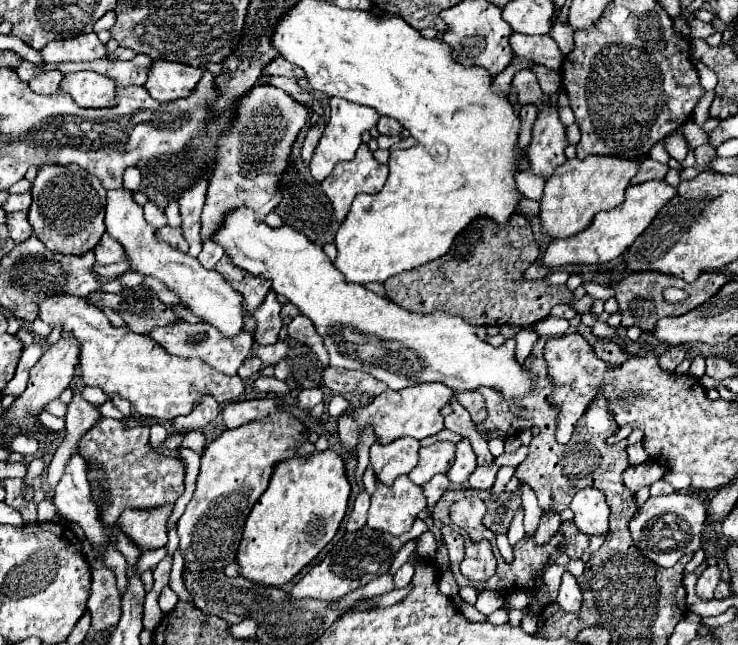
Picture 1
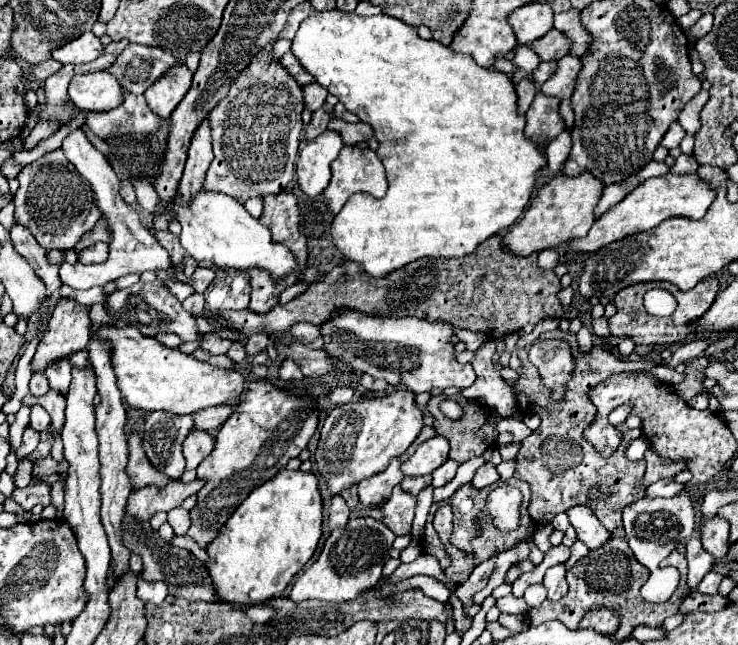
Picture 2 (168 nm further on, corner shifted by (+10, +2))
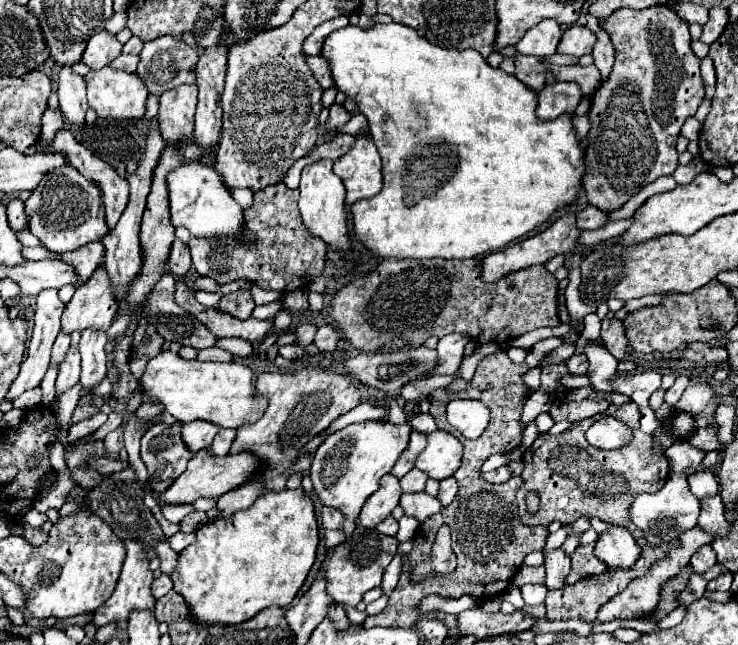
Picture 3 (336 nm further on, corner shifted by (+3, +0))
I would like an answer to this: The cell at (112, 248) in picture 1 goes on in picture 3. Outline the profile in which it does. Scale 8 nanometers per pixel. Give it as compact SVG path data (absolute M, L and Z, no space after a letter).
M89 242L85 246L81 246L81 250L73 250L69 254L63 254L63 262L71 264L77 274L79 280L85 282L99 266L103 266L103 258L105 258L105 248L101 242Z

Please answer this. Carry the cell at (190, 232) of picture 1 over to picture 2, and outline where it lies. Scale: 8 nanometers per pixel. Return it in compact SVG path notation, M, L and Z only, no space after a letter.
M204 118L200 126L196 128L190 148L188 148L188 160L184 168L184 176L180 180L178 192L182 194L182 200L192 200L196 192L202 188L204 174L212 162L212 138L210 138L210 120Z

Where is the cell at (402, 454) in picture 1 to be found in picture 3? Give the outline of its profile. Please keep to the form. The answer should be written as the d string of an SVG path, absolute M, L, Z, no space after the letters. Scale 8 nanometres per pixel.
M385 474L379 482L379 490L371 494L365 506L361 508L359 524L365 528L373 528L379 522L383 522L393 512L393 508L399 504L399 496L401 496L399 478L393 474Z

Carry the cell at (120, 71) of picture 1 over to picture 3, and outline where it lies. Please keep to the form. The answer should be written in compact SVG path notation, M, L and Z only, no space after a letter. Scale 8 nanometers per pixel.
M161 36L157 40L145 42L141 54L139 54L139 66L137 76L147 86L149 94L163 94L165 90L171 90L181 84L193 84L195 82L195 66L197 66L197 54L187 46L185 42L175 40L173 36Z

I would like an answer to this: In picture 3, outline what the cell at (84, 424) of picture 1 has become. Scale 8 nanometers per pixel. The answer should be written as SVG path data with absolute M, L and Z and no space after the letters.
M59 332L57 340L55 340L55 344L53 344L53 350L51 350L51 364L53 364L53 366L59 368L59 364L63 364L65 356L67 356L67 350L69 350L69 342L71 342L71 338L69 338L67 334Z

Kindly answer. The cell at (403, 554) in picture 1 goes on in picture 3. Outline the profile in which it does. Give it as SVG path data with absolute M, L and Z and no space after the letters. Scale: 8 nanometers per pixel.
M413 468L401 478L401 488L403 488L403 492L423 492L425 482L427 482L427 474Z

